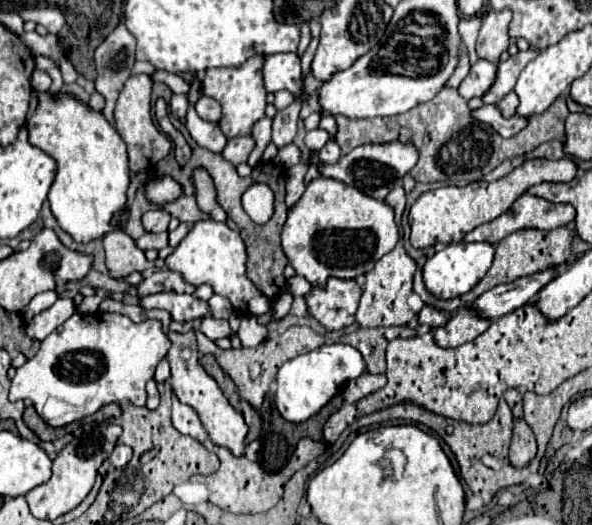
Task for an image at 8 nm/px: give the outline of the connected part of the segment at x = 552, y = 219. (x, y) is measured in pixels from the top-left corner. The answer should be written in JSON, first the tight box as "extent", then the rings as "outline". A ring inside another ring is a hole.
{"extent":[488,194,576,244],"outline":[[[522,194],[508,212],[488,222],[488,242],[498,244],[508,234],[524,228],[554,230],[558,226],[566,226],[568,222],[572,222],[574,216],[576,210],[570,204],[552,204],[544,198]]]}

